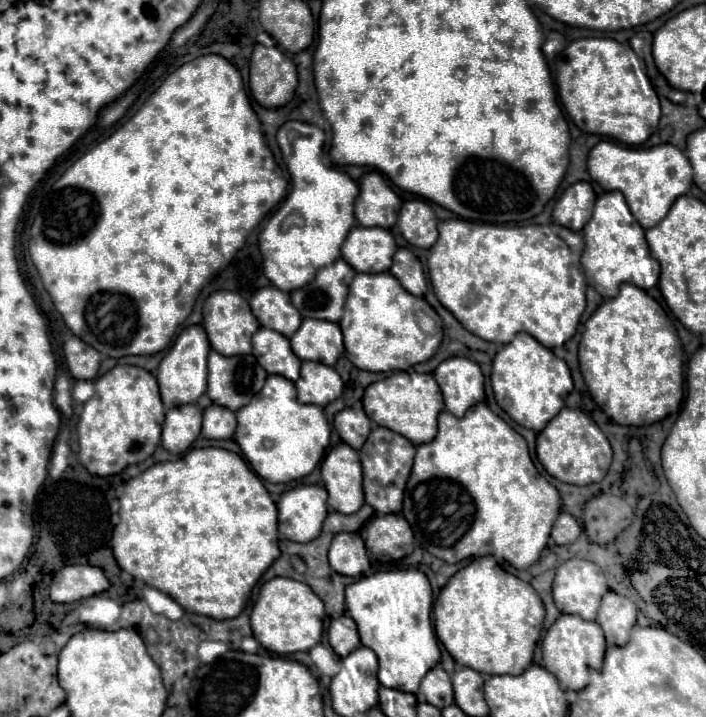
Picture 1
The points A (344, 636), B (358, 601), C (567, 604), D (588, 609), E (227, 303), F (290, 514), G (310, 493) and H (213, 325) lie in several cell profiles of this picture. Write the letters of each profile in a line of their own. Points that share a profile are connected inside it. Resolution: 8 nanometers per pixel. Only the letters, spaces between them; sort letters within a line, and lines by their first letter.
A
B
C D
E H
F G

